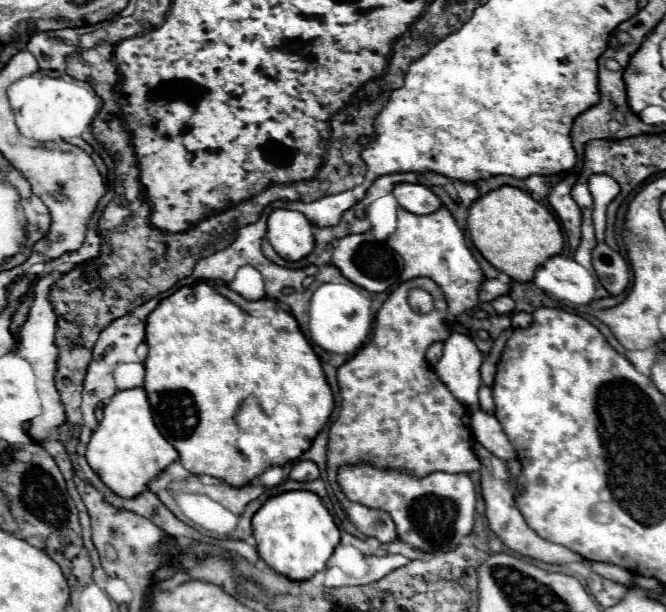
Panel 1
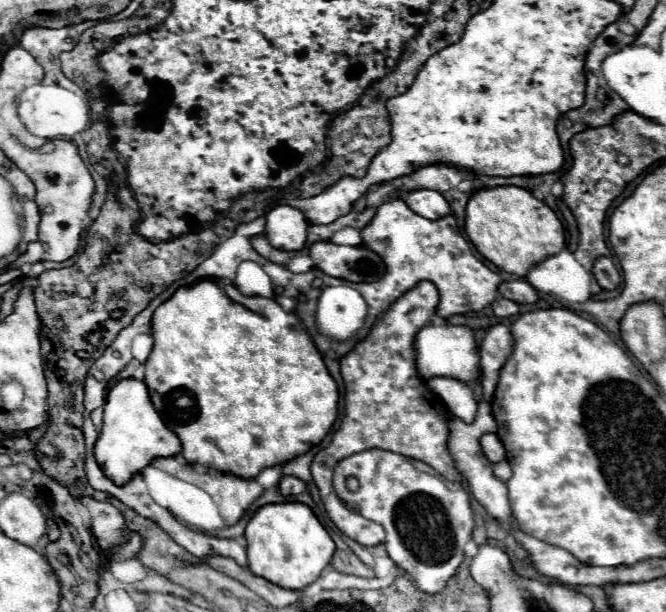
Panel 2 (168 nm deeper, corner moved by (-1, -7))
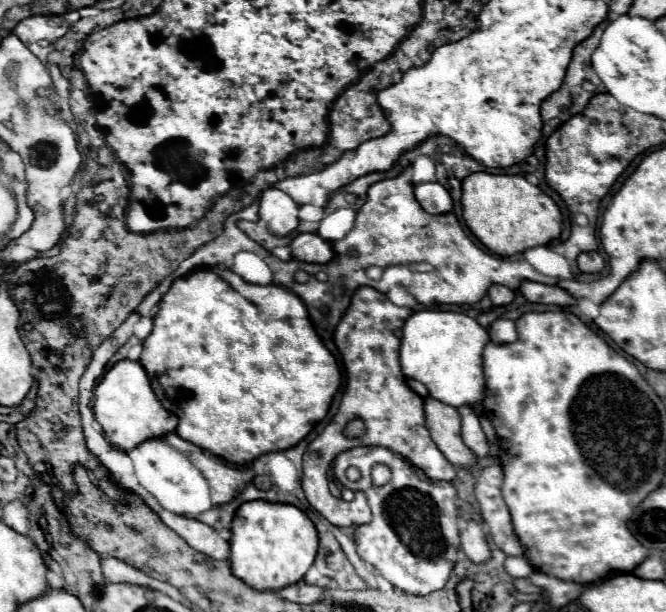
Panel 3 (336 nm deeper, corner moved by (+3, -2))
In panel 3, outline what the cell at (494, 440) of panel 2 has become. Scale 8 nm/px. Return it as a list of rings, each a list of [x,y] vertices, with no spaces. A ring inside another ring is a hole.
[[[461,407],[459,409],[461,413],[461,421],[463,421],[463,431],[461,431],[461,437],[463,437],[463,443],[477,455],[477,457],[485,457],[489,453],[489,443],[487,443],[487,437],[479,425],[479,419],[477,415],[471,411],[471,407]]]

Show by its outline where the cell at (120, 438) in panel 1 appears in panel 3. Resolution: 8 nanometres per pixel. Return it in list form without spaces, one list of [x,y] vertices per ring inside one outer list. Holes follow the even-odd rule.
[[[117,361],[97,383],[95,387],[95,419],[101,423],[103,431],[111,439],[111,443],[123,451],[137,447],[141,441],[149,437],[159,437],[173,433],[177,427],[177,417],[171,415],[153,393],[147,371],[139,361]]]

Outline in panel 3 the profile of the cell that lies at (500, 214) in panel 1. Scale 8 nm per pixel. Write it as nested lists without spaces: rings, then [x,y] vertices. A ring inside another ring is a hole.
[[[471,173],[462,181],[461,205],[465,223],[473,235],[501,257],[523,253],[525,249],[547,245],[561,233],[561,211],[557,203],[531,185],[523,175],[493,175]]]

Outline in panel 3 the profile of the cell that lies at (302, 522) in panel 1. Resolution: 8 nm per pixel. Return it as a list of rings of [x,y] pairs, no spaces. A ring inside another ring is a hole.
[[[249,501],[237,509],[229,545],[233,575],[257,591],[277,591],[301,581],[319,547],[317,529],[301,509],[269,501]]]

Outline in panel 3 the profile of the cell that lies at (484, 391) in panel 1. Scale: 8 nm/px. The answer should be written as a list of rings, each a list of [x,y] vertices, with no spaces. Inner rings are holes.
[[[425,397],[425,419],[427,419],[427,429],[431,431],[431,439],[435,445],[441,449],[441,453],[457,467],[467,467],[473,469],[475,465],[475,455],[471,453],[469,447],[461,441],[457,427],[461,423],[459,413],[455,407],[439,403],[437,399]]]

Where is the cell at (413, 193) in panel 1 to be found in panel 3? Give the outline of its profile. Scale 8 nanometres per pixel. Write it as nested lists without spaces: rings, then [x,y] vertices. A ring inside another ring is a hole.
[[[419,183],[415,187],[415,197],[419,205],[431,215],[443,215],[453,209],[449,191],[439,183]]]

